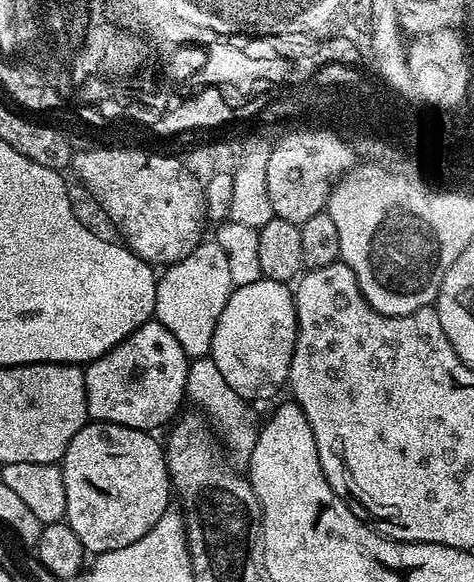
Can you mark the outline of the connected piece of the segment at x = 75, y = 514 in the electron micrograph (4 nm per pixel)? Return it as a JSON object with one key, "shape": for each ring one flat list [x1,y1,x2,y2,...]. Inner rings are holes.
{"shape":[[88,422,77,430,77,434,69,442,61,461,63,481,65,482,65,506,67,507,65,522,71,527,73,534,77,534,77,538,81,538,83,547,88,553,112,552,113,550,121,550,125,546,133,546,133,542,137,542,137,538,145,538,145,534,149,534,149,530,153,530,153,526,161,518,161,514,169,511,170,504,167,503,173,500,173,489,171,487,171,475,167,469,167,454,164,445,160,441,158,444,151,436,154,435,150,431,141,428,126,428,120,424]]}

